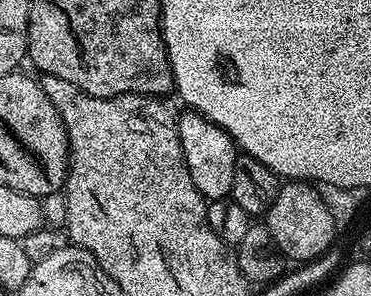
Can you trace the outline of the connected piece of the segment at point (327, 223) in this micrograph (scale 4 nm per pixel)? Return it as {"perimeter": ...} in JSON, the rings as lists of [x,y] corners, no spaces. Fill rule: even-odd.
{"perimeter":[[[289,180],[269,205],[263,225],[271,232],[275,244],[286,259],[293,264],[312,262],[334,245],[338,219],[327,210],[326,195],[316,185],[300,180]],[[321,192],[321,193],[320,193]]]}

